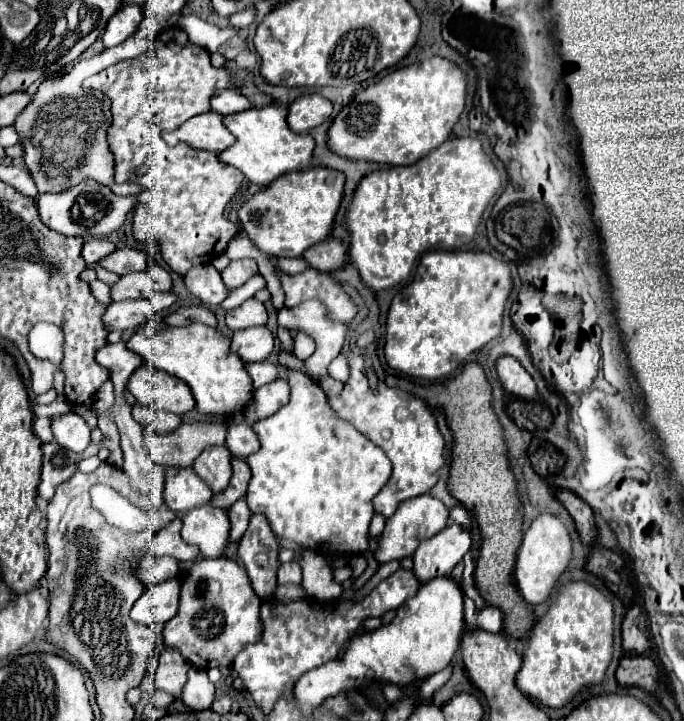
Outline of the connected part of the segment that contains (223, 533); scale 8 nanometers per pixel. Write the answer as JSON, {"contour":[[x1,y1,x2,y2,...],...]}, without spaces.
{"contour":[[200,505,182,517,182,539,198,545,202,557,220,557,228,545,230,521,224,509]]}

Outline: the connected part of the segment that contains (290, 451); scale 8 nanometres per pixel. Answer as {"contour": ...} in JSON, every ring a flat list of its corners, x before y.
{"contour":[[288,371,290,401,280,407,272,417,254,423,256,433,260,435,260,449,246,457,252,469,252,481,246,493,246,501,252,513,264,513,278,535,278,539,294,541,298,547,308,549,348,549,360,547,368,549,368,529,374,517,372,499,380,491,390,473,392,465,384,451,380,451,368,437,358,429,336,417,328,399,318,383,308,379,304,373]]}

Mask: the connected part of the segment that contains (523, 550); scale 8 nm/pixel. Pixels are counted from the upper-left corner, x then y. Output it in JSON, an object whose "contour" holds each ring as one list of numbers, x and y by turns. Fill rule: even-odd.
{"contour":[[542,513,532,521,532,525,524,531,522,545,516,553,516,565,514,565,514,579,520,595,530,603,538,605,548,599,552,593,552,587,556,585,562,571,568,567,572,559,572,545,570,535,562,521,550,513]]}

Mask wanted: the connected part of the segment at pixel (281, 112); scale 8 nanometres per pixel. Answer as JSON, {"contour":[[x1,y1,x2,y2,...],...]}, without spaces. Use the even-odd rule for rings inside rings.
{"contour":[[270,103,266,107,250,107,246,111,230,113,224,117,224,127,236,137,234,145,218,153,218,159,230,167,236,167,248,181,264,187,272,179,286,171,302,169,310,165,314,139,308,133,292,133,286,123,286,107]]}

